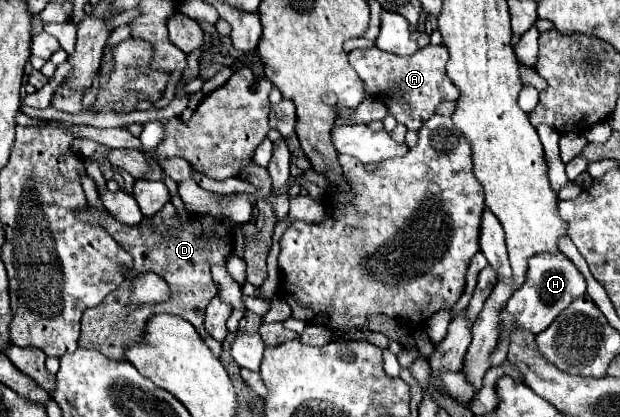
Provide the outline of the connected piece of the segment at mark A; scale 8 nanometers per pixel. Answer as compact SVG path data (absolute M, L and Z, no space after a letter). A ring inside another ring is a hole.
M425 46L417 50L415 56L407 58L381 52L379 48L349 52L349 64L365 82L367 94L371 98L375 94L377 100L383 100L383 104L389 108L389 114L409 130L419 130L435 114L435 108L441 102L457 100L459 92L453 88L453 82L445 74L447 60L449 52L445 46Z

